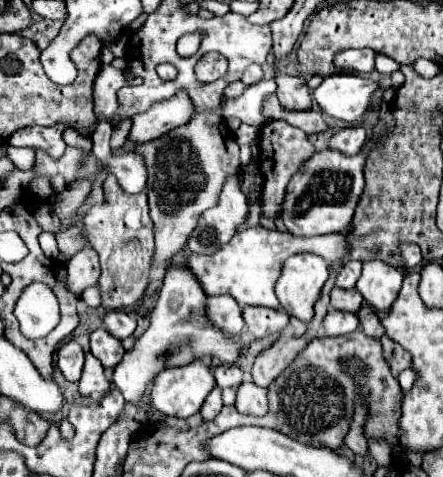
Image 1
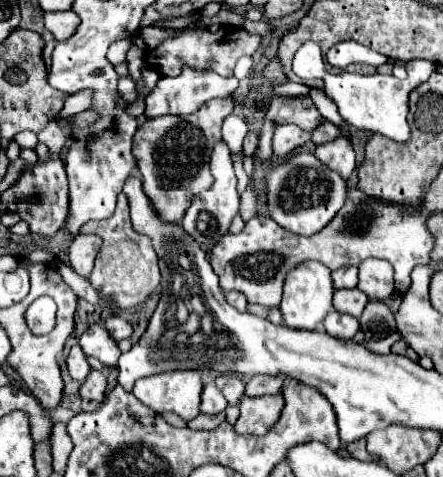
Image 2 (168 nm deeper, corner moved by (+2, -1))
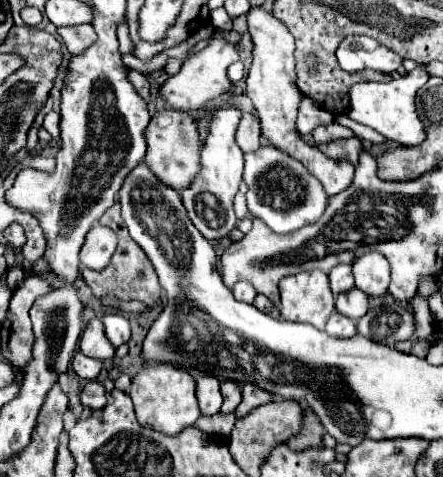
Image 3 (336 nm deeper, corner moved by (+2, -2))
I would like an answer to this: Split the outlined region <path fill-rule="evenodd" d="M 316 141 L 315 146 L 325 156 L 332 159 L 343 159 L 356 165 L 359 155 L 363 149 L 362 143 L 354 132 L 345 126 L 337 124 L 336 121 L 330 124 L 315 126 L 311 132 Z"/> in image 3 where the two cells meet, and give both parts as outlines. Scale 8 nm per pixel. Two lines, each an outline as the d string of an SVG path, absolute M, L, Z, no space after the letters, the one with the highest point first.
M336 121L330 124L315 126L311 132L311 135L316 143L330 142L333 139L350 138L355 137L354 132L345 126L337 124Z
M358 137L333 139L330 142L316 143L315 146L325 156L332 159L347 160L353 163L353 165L358 163L360 152L363 149Z

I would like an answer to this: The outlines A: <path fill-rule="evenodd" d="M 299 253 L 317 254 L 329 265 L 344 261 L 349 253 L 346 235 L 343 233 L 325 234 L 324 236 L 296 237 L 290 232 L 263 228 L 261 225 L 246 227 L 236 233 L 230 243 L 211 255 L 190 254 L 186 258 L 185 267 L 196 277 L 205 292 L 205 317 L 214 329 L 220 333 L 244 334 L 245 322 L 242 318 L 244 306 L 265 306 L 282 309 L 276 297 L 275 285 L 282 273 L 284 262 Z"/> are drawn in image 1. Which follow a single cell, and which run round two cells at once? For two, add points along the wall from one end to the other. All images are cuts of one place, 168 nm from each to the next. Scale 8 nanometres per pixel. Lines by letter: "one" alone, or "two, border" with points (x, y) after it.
A: two, border (206, 295), (230, 295), (243, 306)

